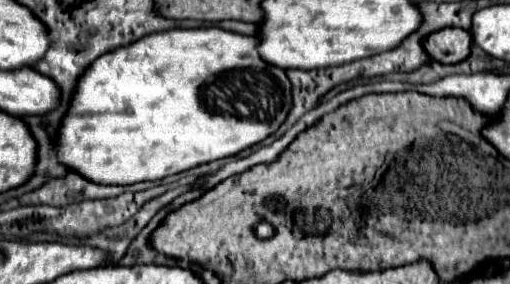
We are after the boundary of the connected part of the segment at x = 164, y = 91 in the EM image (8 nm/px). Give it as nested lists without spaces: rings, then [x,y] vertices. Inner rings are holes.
[[[216,26],[194,28],[194,30],[176,28],[176,30],[166,30],[166,32],[156,32],[152,36],[144,36],[130,46],[116,48],[114,52],[100,56],[100,60],[96,60],[96,64],[92,64],[92,68],[88,68],[88,72],[84,72],[84,76],[80,78],[72,106],[70,106],[66,118],[62,120],[60,140],[58,140],[58,144],[60,144],[58,160],[62,164],[66,164],[70,170],[76,170],[84,178],[94,180],[98,184],[134,184],[134,182],[142,182],[142,180],[160,180],[164,176],[172,176],[182,170],[190,170],[194,166],[200,166],[200,164],[206,164],[206,162],[212,162],[218,158],[236,156],[238,152],[266,140],[268,136],[272,136],[278,130],[278,126],[286,120],[286,116],[292,108],[292,86],[290,86],[290,80],[288,80],[284,68],[272,66],[256,54],[258,44],[260,44],[258,36],[228,32],[228,30],[222,30]]]

